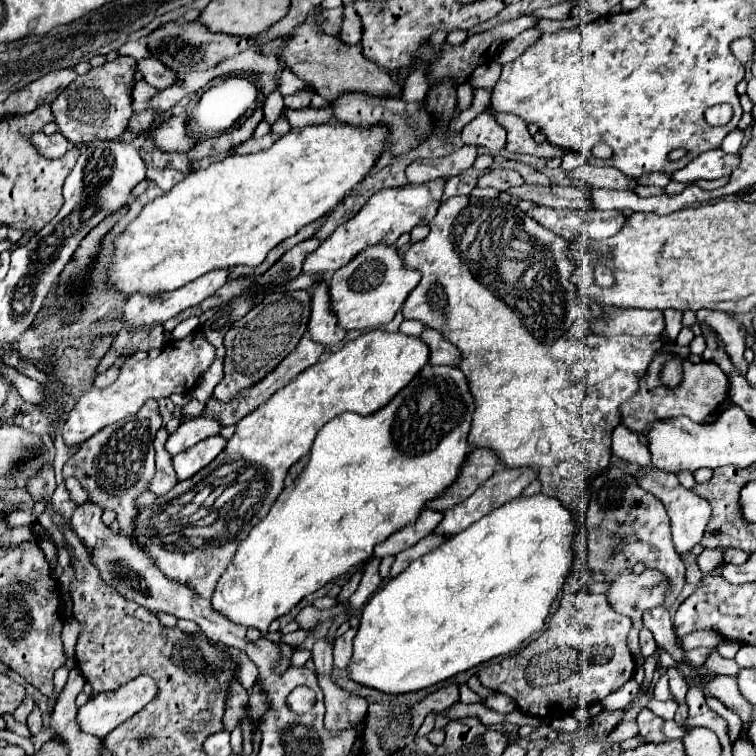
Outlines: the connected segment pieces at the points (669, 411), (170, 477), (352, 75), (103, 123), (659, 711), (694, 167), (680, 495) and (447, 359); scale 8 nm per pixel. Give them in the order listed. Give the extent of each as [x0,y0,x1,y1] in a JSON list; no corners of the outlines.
[[622,354,730,436],[150,428,178,496],[262,22,400,102],[52,56,136,146],[646,698,678,721],[672,148,740,182],[638,468,712,554],[420,330,462,366]]

